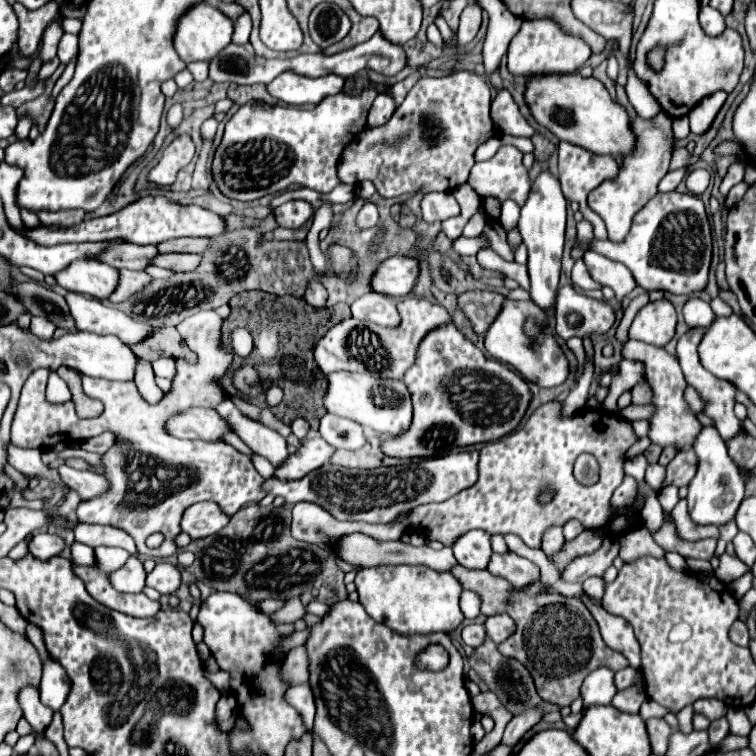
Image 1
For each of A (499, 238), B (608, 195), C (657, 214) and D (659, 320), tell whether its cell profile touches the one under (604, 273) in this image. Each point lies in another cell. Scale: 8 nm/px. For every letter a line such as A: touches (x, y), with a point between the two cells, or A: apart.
A: apart
B: apart
C: touches (617, 261)
D: apart

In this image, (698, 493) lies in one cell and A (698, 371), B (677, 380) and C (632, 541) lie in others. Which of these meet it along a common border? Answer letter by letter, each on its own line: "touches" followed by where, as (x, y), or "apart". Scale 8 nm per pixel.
A: touches (719, 435)
B: touches (697, 436)
C: apart

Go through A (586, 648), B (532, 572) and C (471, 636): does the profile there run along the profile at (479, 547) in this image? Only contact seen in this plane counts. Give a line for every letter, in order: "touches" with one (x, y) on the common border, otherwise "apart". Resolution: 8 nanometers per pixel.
A: touches (469, 568)
B: touches (488, 561)
C: apart

